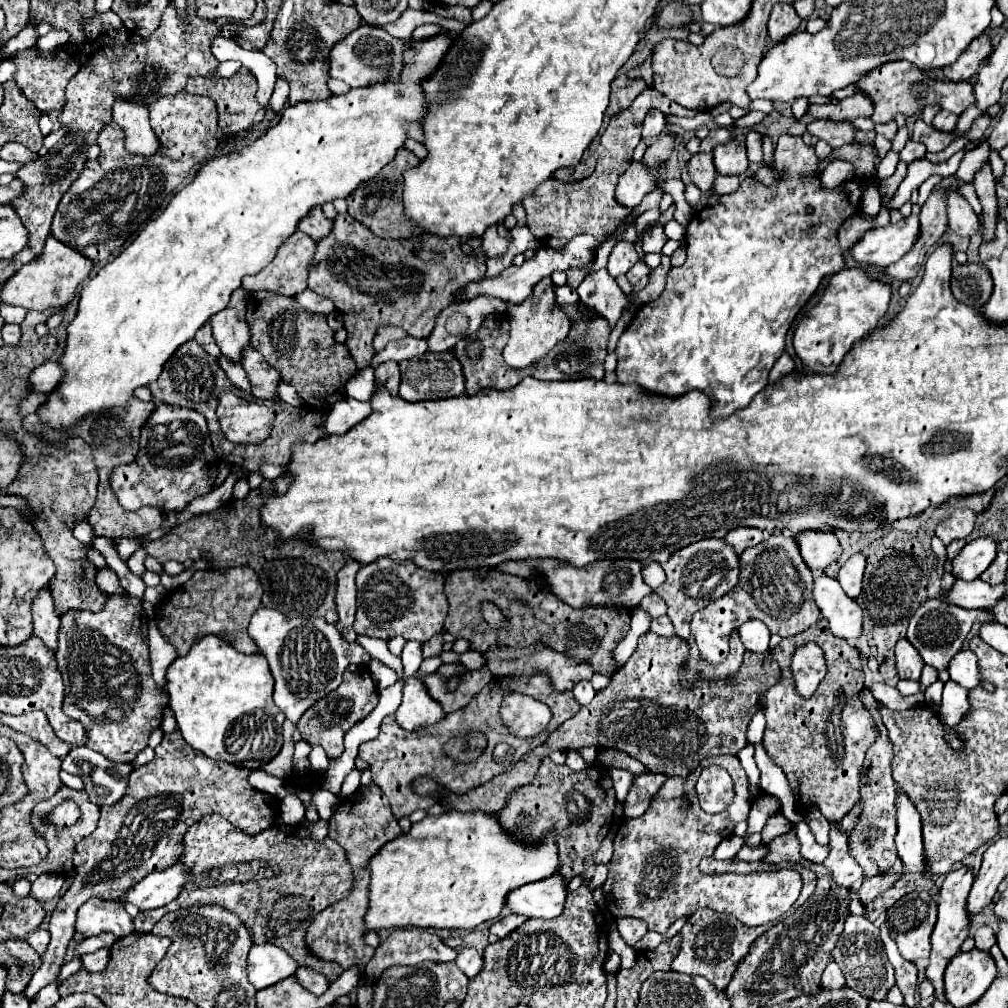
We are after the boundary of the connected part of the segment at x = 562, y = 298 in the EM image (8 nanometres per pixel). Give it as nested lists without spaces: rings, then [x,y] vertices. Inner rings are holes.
[[[563,285],[563,287],[555,287],[555,301],[559,305],[575,305],[579,303],[579,297],[575,289],[571,289],[569,285]]]

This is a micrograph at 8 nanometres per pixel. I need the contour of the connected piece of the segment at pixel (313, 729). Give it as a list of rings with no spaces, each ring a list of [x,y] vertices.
[[[349,665],[343,675],[343,683],[333,693],[329,693],[329,697],[325,697],[325,701],[317,701],[317,705],[313,705],[313,709],[309,709],[309,713],[305,713],[305,717],[301,717],[297,727],[301,731],[301,737],[307,743],[323,747],[327,757],[335,759],[343,753],[345,731],[349,731],[359,719],[363,719],[375,705],[377,705],[377,685],[371,679],[369,667],[367,665]]]

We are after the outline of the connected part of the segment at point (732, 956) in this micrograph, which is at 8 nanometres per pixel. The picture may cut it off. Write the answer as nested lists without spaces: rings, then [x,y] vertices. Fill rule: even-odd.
[[[701,909],[693,913],[693,917],[689,917],[683,929],[679,931],[681,949],[671,961],[671,969],[679,973],[687,973],[687,975],[701,975],[707,981],[711,981],[715,989],[723,991],[727,983],[731,981],[739,961],[749,951],[751,941],[755,941],[755,937],[759,937],[773,925],[774,923],[771,922],[756,927],[743,927],[741,923],[733,921],[733,917],[725,913],[713,913],[711,909]]]

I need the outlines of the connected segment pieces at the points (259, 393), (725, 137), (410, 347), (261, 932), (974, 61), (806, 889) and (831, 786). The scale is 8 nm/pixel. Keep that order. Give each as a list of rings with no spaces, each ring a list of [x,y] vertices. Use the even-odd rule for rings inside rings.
[[[251,345],[245,347],[241,353],[241,367],[245,369],[249,383],[251,383],[251,393],[259,399],[277,399],[277,383],[279,383],[279,373],[261,357],[257,349]]]
[[[717,127],[717,129],[709,131],[709,135],[701,141],[701,151],[711,153],[715,145],[729,143],[729,141],[731,141],[731,131],[729,131],[729,129],[721,129],[721,127]]]
[[[407,335],[401,341],[393,341],[385,347],[383,355],[375,355],[371,361],[371,367],[375,369],[377,365],[385,363],[385,361],[403,361],[403,359],[413,359],[413,357],[421,357],[427,351],[427,339],[417,339]]]
[[[207,815],[199,823],[195,823],[191,829],[185,833],[185,851],[177,859],[177,863],[187,865],[189,879],[183,885],[179,899],[173,899],[169,905],[155,909],[155,911],[145,911],[137,917],[135,929],[137,931],[151,931],[153,925],[169,911],[179,911],[179,909],[189,909],[195,905],[221,905],[223,909],[235,913],[245,927],[253,933],[253,943],[275,943],[281,949],[285,949],[299,965],[311,967],[313,971],[325,975],[331,983],[343,973],[343,967],[337,961],[323,961],[321,957],[313,955],[309,945],[305,943],[305,933],[307,927],[311,925],[313,917],[329,907],[331,903],[339,901],[349,893],[349,885],[353,885],[353,873],[349,869],[349,863],[345,861],[345,851],[331,841],[329,837],[323,843],[315,843],[307,837],[303,825],[289,825],[287,829],[265,829],[253,837],[249,837],[245,831],[235,829],[229,821],[225,821],[221,815]]]
[[[983,33],[969,43],[969,47],[961,53],[961,57],[953,65],[943,67],[943,73],[949,81],[967,81],[977,73],[977,69],[989,57],[989,53],[991,53],[991,41],[987,33]]]
[[[793,865],[791,869],[795,869],[795,871],[799,871],[801,873],[801,877],[803,877],[803,891],[801,891],[797,901],[792,905],[792,908],[784,915],[788,917],[789,915],[795,912],[797,907],[802,906],[811,895],[813,895],[813,891],[815,891],[815,873],[813,871],[809,871],[809,869],[805,869],[803,865]]]
[[[821,619],[819,623],[809,627],[805,635],[783,639],[775,649],[771,649],[771,657],[781,667],[781,679],[765,695],[767,703],[765,703],[763,713],[767,719],[767,727],[765,727],[765,735],[763,735],[763,747],[767,749],[769,757],[785,771],[785,775],[793,787],[793,793],[795,793],[797,811],[803,813],[807,803],[815,801],[827,819],[843,819],[853,809],[853,805],[859,801],[859,775],[861,775],[863,759],[865,759],[867,749],[877,739],[877,725],[875,725],[873,717],[869,715],[869,711],[857,699],[857,693],[863,689],[863,671],[861,671],[859,653],[847,639],[833,637],[829,633],[827,621]],[[793,641],[815,641],[825,651],[827,675],[819,683],[819,687],[811,699],[801,699],[793,691],[793,681],[789,677],[789,657],[791,657],[789,653],[793,653]]]

